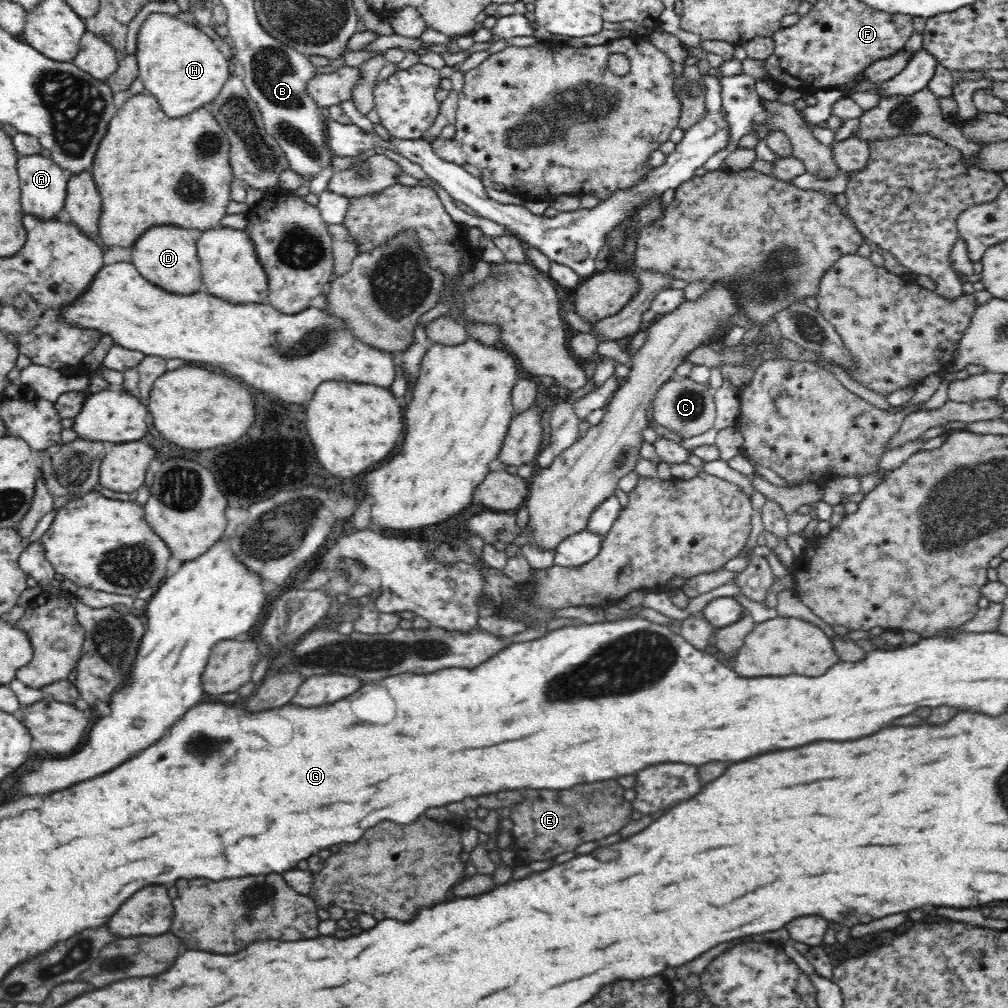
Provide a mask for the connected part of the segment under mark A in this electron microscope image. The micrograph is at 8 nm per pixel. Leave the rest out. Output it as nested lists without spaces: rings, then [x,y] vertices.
[[[39,154],[30,156],[17,156],[16,167],[18,168],[21,205],[23,214],[31,214],[42,220],[54,220],[65,208],[66,188],[69,182],[64,178],[63,169],[51,158]]]

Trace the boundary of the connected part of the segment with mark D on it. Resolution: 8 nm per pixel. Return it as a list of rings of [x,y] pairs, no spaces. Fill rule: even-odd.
[[[156,226],[144,232],[132,246],[132,264],[141,272],[142,276],[152,284],[171,293],[190,294],[203,289],[200,264],[197,256],[197,240],[190,235],[190,230],[177,226]]]

